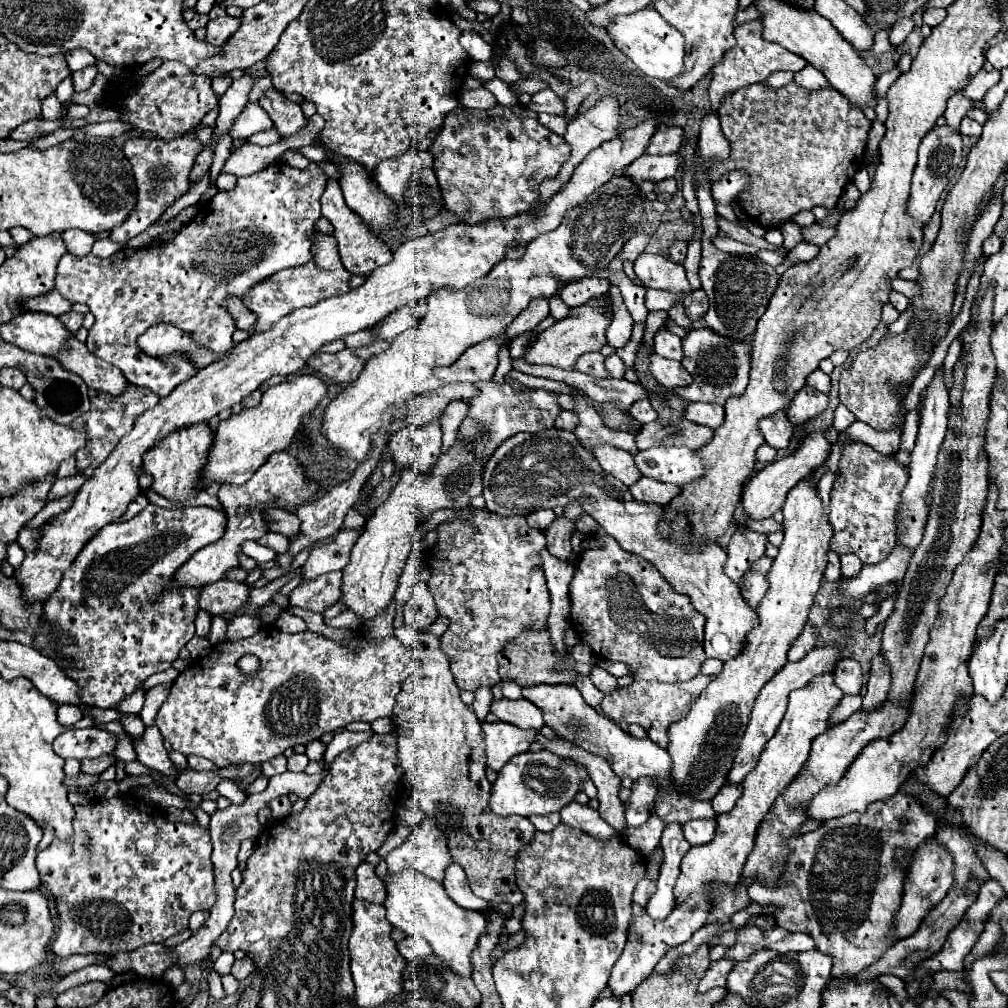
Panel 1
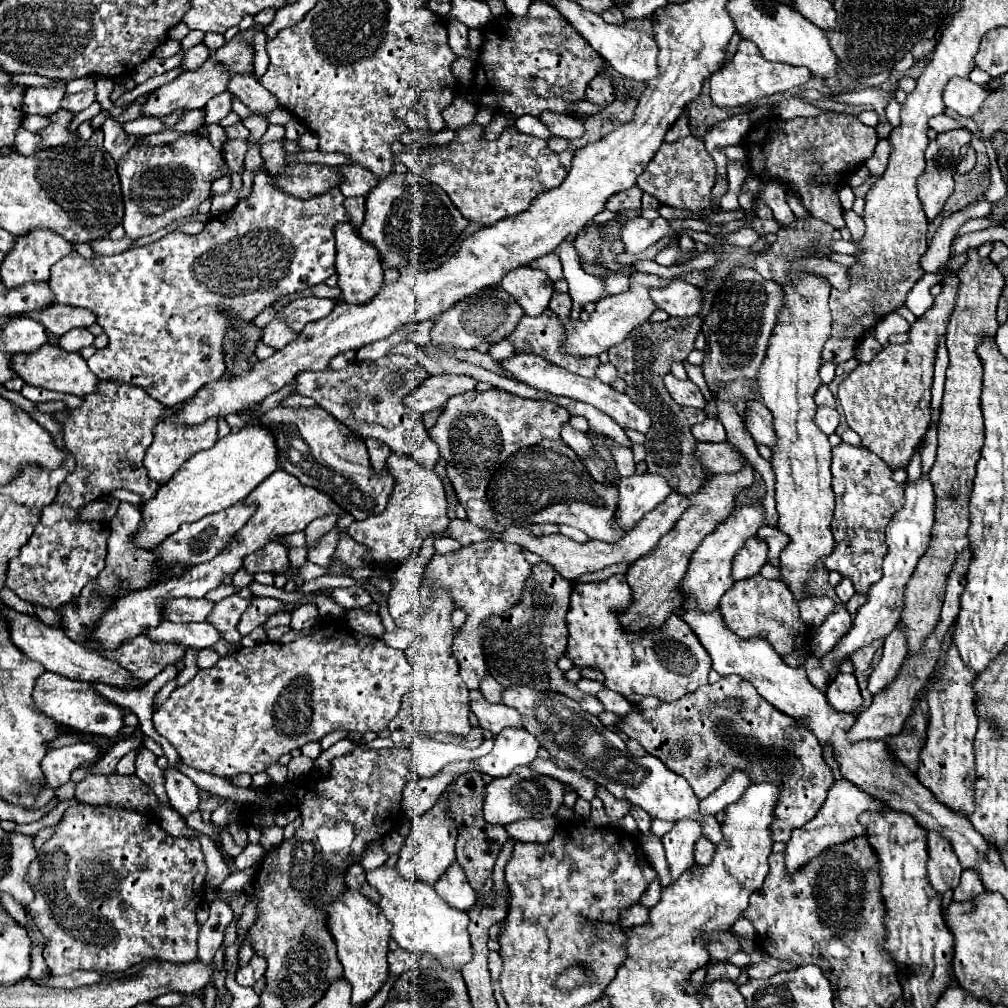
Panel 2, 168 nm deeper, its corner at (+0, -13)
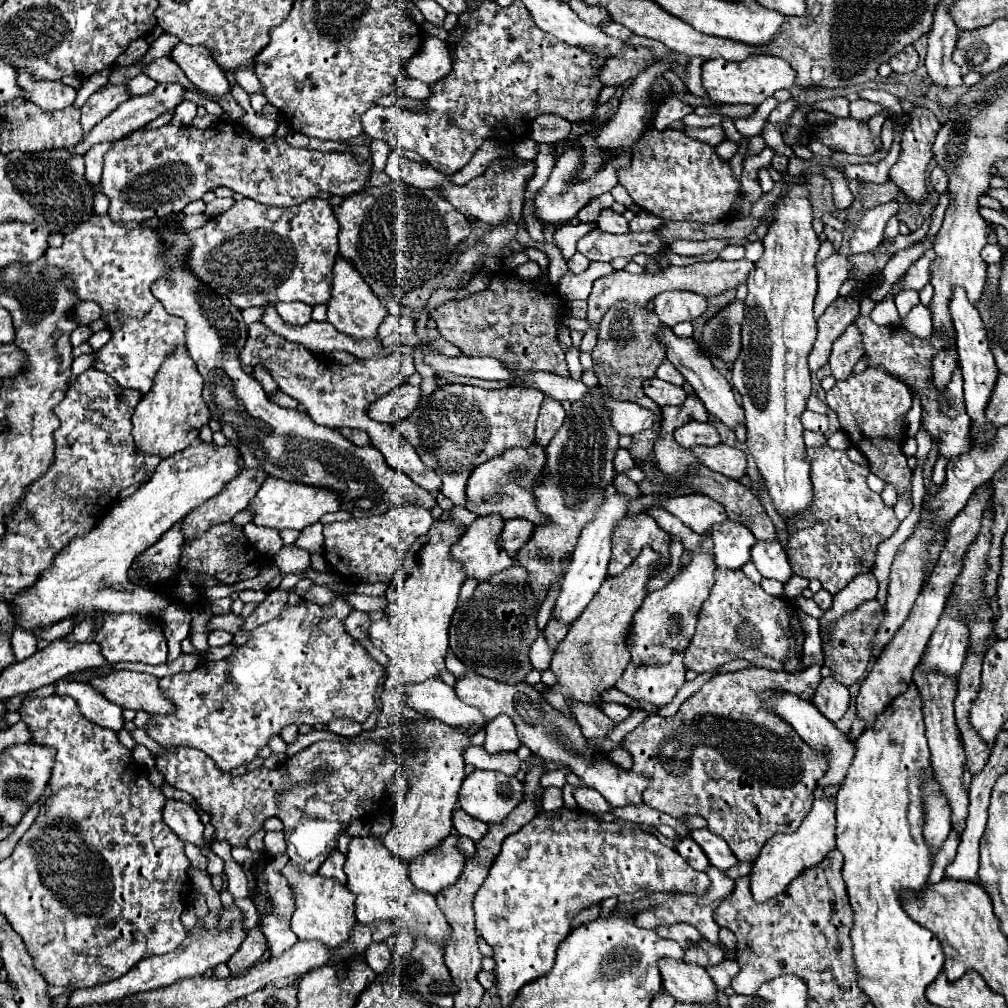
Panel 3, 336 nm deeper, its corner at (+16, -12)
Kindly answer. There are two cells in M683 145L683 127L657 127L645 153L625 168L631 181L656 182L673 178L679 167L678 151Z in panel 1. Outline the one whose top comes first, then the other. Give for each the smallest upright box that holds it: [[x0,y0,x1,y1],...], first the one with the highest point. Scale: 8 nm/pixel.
[[645,127,683,155],[625,153,679,183]]

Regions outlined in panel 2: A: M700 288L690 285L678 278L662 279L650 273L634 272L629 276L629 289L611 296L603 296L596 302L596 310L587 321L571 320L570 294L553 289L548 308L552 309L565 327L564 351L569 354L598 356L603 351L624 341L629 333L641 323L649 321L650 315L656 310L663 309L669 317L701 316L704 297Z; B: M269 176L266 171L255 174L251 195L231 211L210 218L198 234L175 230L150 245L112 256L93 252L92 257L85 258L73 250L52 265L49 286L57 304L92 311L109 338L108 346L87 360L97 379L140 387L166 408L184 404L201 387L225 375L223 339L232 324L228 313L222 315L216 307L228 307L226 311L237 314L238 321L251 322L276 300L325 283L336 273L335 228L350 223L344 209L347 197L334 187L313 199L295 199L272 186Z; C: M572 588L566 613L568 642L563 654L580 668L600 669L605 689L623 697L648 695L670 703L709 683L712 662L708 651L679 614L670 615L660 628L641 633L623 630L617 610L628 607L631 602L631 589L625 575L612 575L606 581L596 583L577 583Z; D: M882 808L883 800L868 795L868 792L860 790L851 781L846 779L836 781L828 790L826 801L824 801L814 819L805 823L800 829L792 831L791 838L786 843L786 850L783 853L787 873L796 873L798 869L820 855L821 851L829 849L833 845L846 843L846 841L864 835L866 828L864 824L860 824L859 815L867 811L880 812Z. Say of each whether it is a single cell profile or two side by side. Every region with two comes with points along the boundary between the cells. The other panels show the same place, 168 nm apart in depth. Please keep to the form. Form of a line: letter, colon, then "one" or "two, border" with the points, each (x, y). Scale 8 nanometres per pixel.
A: two, border (673, 279), (665, 286), (654, 287), (649, 292), (651, 300), (658, 308)
B: one
C: one
D: one

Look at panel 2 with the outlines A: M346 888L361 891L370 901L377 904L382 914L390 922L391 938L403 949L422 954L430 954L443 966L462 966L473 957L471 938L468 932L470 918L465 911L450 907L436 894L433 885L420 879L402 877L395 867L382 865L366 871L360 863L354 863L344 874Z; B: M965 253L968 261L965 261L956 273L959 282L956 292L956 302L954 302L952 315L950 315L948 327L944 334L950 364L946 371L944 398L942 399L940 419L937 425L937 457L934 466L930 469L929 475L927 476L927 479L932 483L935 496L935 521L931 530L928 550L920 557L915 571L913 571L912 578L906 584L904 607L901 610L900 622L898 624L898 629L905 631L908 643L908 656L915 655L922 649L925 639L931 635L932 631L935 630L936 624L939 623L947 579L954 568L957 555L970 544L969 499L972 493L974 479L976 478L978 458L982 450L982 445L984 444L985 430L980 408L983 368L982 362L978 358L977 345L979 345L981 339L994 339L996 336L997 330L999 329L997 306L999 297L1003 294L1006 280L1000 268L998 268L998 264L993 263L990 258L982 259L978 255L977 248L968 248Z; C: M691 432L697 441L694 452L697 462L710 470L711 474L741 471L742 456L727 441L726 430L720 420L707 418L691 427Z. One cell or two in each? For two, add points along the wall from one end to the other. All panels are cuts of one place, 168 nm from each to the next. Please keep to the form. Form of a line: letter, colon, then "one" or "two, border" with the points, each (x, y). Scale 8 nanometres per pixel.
A: two, border (367, 872), (365, 878), (379, 894), (377, 904)
B: one
C: two, border (726, 440), (719, 442), (697, 442)

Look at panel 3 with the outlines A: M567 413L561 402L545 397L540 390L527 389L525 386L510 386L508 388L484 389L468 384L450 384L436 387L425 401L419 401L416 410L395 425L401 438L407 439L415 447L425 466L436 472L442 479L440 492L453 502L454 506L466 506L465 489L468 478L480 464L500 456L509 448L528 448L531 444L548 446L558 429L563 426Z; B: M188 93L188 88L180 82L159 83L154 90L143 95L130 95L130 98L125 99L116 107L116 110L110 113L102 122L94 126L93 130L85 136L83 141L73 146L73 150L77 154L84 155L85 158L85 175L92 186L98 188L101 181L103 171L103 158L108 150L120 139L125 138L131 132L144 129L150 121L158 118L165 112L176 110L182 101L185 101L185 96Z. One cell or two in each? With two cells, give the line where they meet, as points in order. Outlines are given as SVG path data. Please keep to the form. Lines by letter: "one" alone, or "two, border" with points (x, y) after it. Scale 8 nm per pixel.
A: two, border (545, 397), (542, 400), (542, 405), (536, 418), (535, 442)
B: two, border (115, 142), (113, 140), (106, 140), (94, 143), (85, 152), (85, 155)

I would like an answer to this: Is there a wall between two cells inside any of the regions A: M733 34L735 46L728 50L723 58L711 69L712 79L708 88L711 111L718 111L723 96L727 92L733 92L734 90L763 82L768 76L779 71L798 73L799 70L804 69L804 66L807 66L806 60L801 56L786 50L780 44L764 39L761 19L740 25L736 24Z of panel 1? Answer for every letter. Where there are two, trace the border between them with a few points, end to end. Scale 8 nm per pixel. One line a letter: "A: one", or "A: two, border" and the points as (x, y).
A: one

